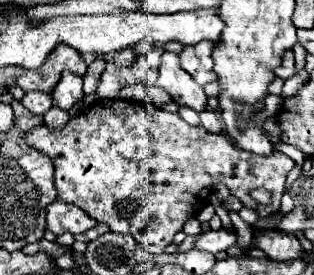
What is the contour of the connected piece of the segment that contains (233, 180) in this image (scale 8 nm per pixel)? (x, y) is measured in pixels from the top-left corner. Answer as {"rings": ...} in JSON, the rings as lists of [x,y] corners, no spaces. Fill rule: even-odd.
{"rings":[[[98,99],[88,109],[80,111],[76,119],[70,119],[62,131],[50,131],[46,125],[40,125],[28,133],[26,143],[52,159],[56,167],[54,185],[60,201],[74,203],[92,219],[108,225],[116,233],[130,233],[148,253],[154,255],[162,253],[172,243],[182,225],[204,207],[204,201],[208,201],[208,195],[212,193],[214,181],[224,183],[230,193],[238,197],[246,207],[252,207],[260,217],[266,217],[280,209],[286,175],[294,169],[294,161],[278,149],[274,149],[268,157],[244,153],[226,135],[214,135],[202,125],[192,127],[178,113],[156,109],[152,103],[144,101]],[[256,187],[264,187],[272,193],[272,205],[258,205],[250,197],[250,189]]]}

